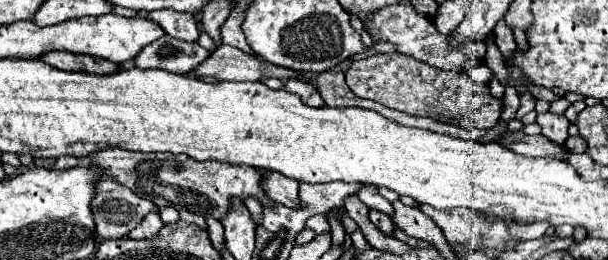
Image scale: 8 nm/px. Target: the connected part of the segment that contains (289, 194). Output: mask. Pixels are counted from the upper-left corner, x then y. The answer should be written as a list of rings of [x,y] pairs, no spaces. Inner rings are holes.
[[[261,170],[263,174],[263,188],[267,190],[267,196],[273,198],[277,204],[299,208],[299,182],[293,178],[283,178],[283,174],[271,174],[271,170]]]

